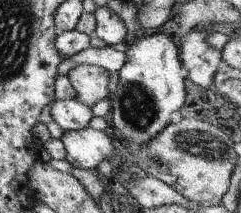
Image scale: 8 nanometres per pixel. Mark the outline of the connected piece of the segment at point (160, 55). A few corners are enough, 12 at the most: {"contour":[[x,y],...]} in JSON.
{"contour":[[173,35],[135,39],[110,95],[127,148],[185,102]]}

